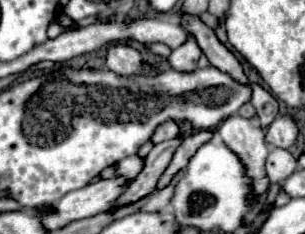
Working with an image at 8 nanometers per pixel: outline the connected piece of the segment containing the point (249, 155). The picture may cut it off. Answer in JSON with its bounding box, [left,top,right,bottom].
[219,115,271,197]

